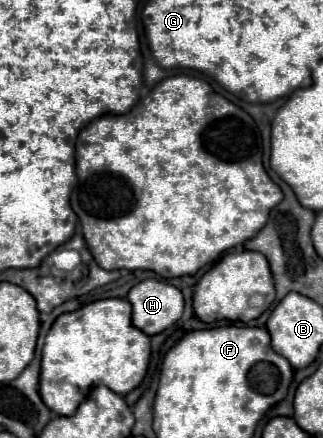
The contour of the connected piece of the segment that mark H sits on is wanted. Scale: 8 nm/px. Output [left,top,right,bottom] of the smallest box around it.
[128,280,184,336]

